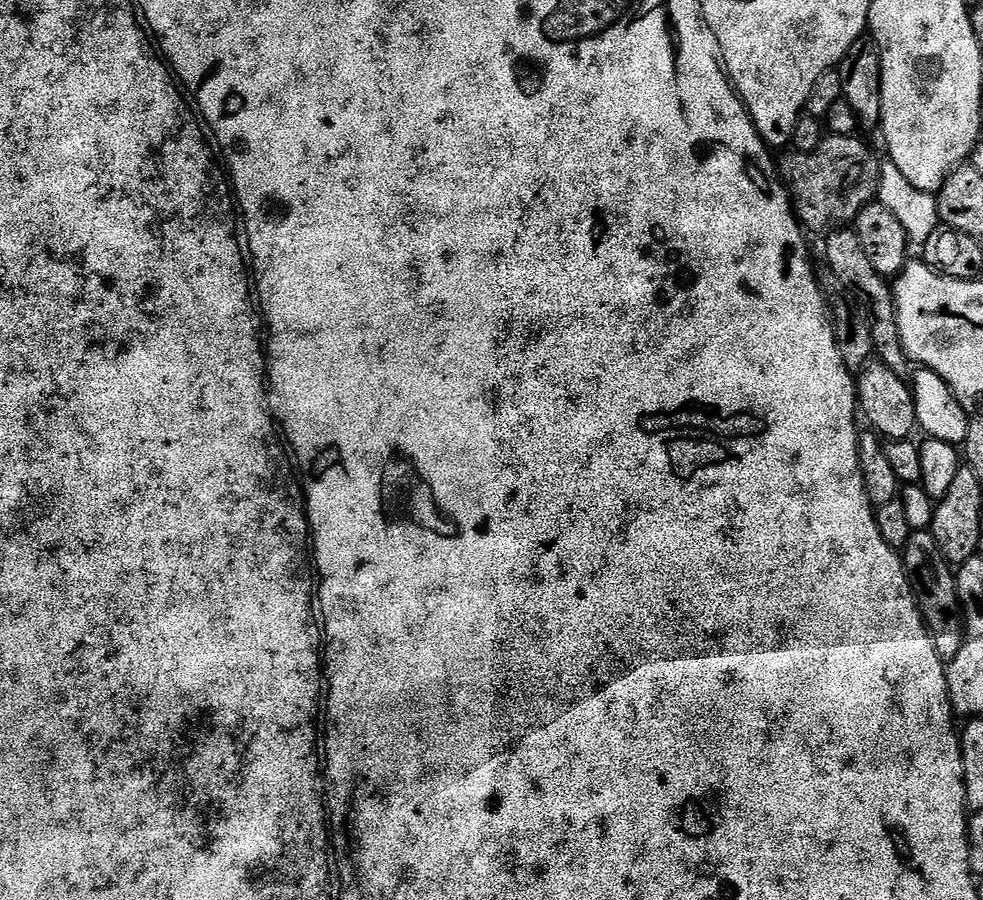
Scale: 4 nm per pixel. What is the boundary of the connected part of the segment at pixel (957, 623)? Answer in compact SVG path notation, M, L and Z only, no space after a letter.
M913 531L902 550L904 573L912 587L912 597L920 610L920 617L928 628L934 642L938 658L945 662L952 660L954 654L964 645L966 633L962 623L960 599L956 593L956 573L953 565L945 560L938 550L931 531Z

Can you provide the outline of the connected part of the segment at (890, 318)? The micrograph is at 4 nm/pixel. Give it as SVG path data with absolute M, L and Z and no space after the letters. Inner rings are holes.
M840 226L827 233L828 241L824 244L824 256L828 259L828 272L850 293L856 301L861 314L868 323L868 336L872 339L871 349L879 363L890 366L890 370L901 374L907 373L910 361L902 346L902 338L896 321L896 298L889 281L866 258L866 250L862 250L862 242L858 242L858 234L848 226Z

